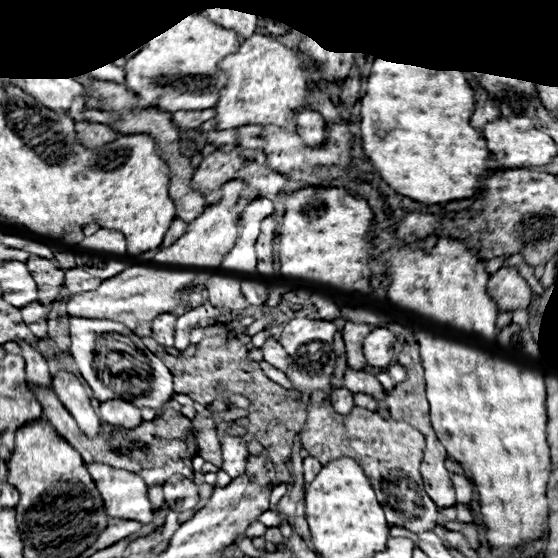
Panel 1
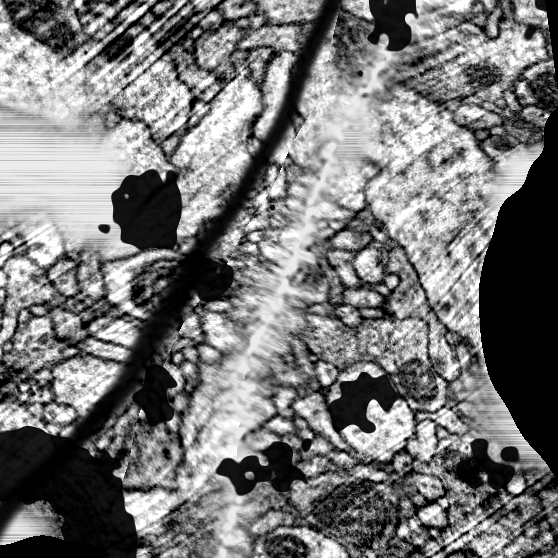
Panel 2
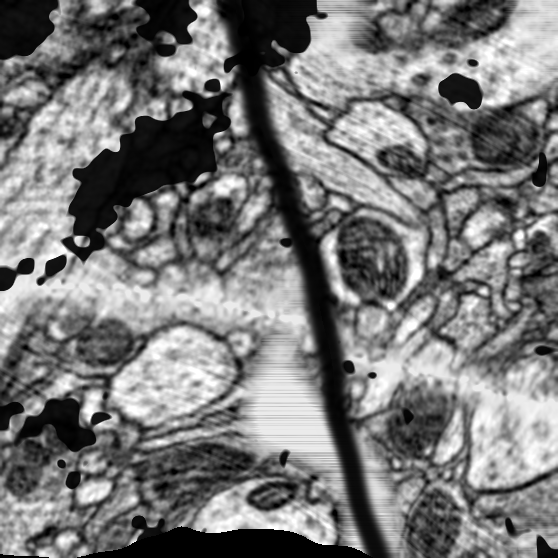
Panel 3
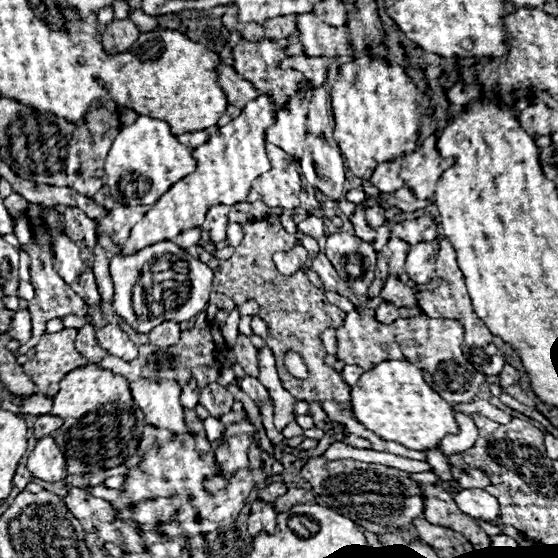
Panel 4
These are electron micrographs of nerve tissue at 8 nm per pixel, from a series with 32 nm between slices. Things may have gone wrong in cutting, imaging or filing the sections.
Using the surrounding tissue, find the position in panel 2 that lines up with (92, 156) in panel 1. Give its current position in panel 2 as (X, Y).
(100, 45)

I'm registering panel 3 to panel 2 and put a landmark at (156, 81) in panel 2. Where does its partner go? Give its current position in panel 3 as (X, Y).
(326, 61)

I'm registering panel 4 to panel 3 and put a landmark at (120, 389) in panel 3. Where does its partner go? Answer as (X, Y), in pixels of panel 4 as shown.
(441, 415)

